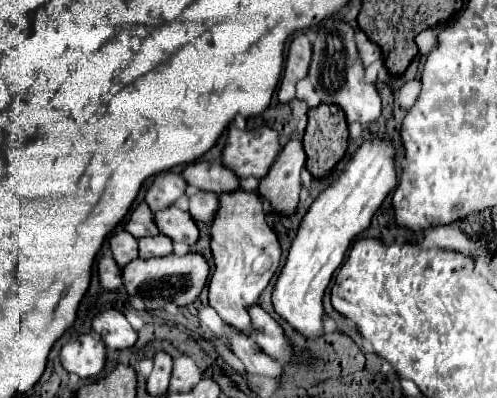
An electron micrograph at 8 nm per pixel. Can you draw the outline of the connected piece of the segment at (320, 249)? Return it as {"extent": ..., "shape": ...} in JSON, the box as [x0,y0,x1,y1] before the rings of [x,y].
{"extent":[273,140,397,338],"shape":[[[389,140],[363,142],[361,148],[351,156],[339,180],[319,194],[301,220],[287,262],[273,290],[273,306],[283,320],[287,320],[307,338],[323,334],[323,292],[331,282],[333,272],[345,260],[347,248],[355,236],[369,228],[373,214],[397,184],[393,156],[395,150]]]}

